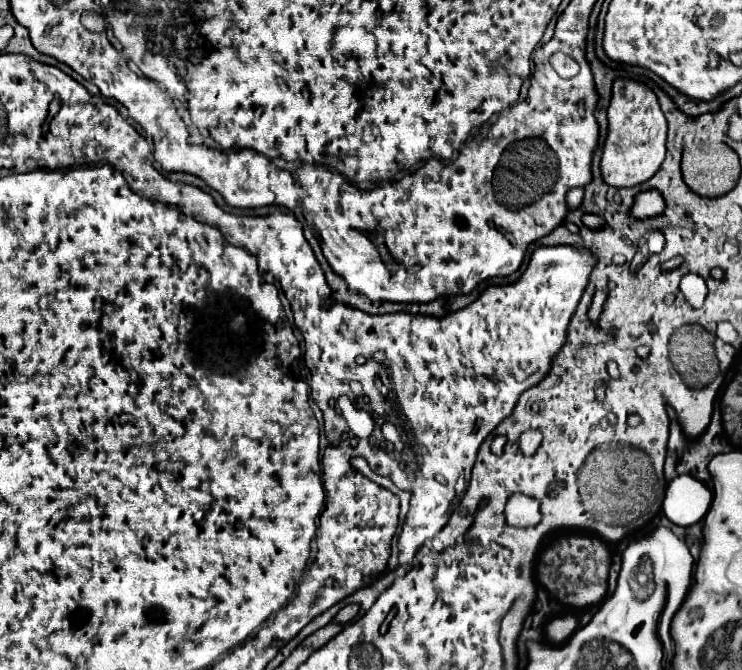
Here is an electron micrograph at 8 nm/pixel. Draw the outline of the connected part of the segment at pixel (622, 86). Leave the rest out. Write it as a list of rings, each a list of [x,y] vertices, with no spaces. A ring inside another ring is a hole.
[[[617,78],[613,84],[613,98],[607,108],[609,128],[601,156],[601,176],[605,184],[627,188],[647,182],[665,158],[667,120],[659,108],[655,94],[641,82]]]

